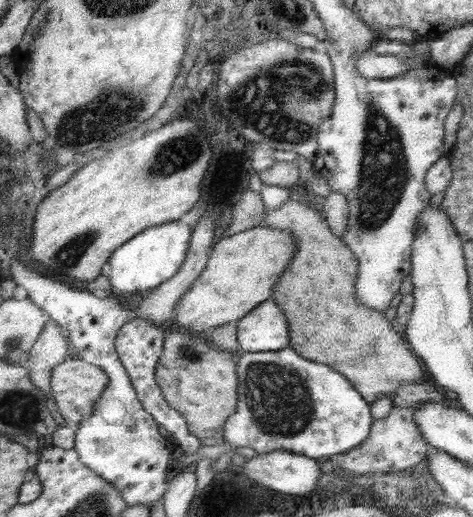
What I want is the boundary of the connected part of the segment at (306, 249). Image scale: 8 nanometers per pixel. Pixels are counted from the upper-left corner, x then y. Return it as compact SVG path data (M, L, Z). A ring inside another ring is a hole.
M292 197L280 209L267 209L267 213L265 213L265 217L263 217L263 222L259 226L268 226L271 227L270 229L288 231L288 233L292 233L292 235L294 235L294 239L297 240L297 244L299 245L299 251L297 251L295 259L293 259L291 265L289 265L289 269L287 270L288 273L284 274L284 281L280 281L278 284L276 297L272 297L278 301L278 305L287 315L289 326L291 327L291 345L289 346L292 346L305 358L310 358L312 361L318 361L331 366L332 369L339 370L341 374L344 374L353 383L355 388L364 396L364 399L368 401L368 403L374 403L381 397L391 397L394 399L394 397L396 397L396 393L398 393L398 389L400 389L402 385L406 385L406 383L424 383L424 367L422 367L420 359L418 359L418 356L414 353L413 349L408 347L406 339L404 339L404 337L394 329L392 321L390 321L384 313L380 313L380 311L376 311L376 309L368 309L368 307L364 307L364 305L360 305L360 303L358 303L359 299L357 298L356 285L359 280L360 271L359 257L354 253L354 251L352 251L352 249L350 249L350 247L348 247L348 244L342 240L342 238L338 238L332 230L330 230L327 218L322 211L316 211L299 199Z

